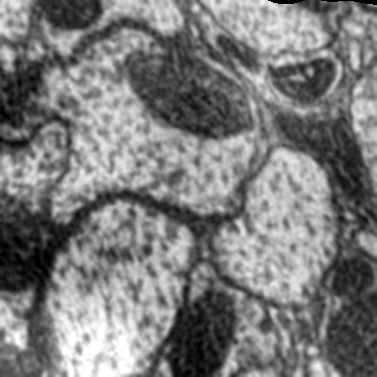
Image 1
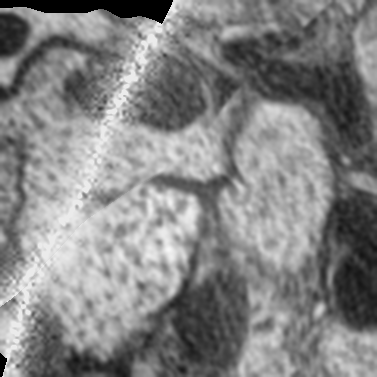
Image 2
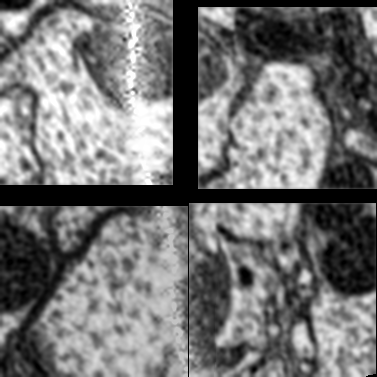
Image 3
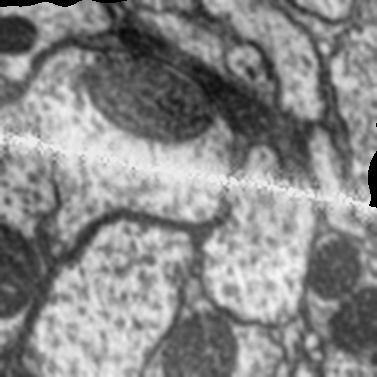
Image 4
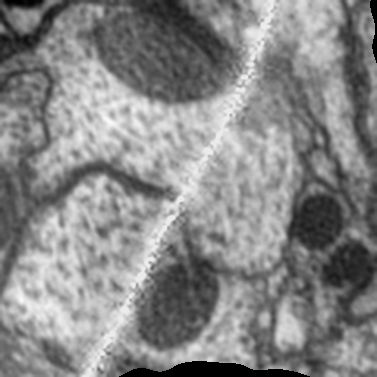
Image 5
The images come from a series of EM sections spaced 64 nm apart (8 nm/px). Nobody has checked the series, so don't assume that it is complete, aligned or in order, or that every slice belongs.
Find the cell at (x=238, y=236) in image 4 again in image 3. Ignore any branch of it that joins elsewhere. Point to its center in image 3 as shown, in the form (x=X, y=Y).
(x=261, y=180)

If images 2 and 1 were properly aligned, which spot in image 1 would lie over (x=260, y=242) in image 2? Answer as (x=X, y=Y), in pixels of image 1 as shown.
(x=249, y=277)

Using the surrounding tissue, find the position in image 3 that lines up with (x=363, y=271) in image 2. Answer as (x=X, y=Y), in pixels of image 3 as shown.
(x=346, y=251)

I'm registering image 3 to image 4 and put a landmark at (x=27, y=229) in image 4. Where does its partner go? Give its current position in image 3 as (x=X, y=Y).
(x=35, y=229)

